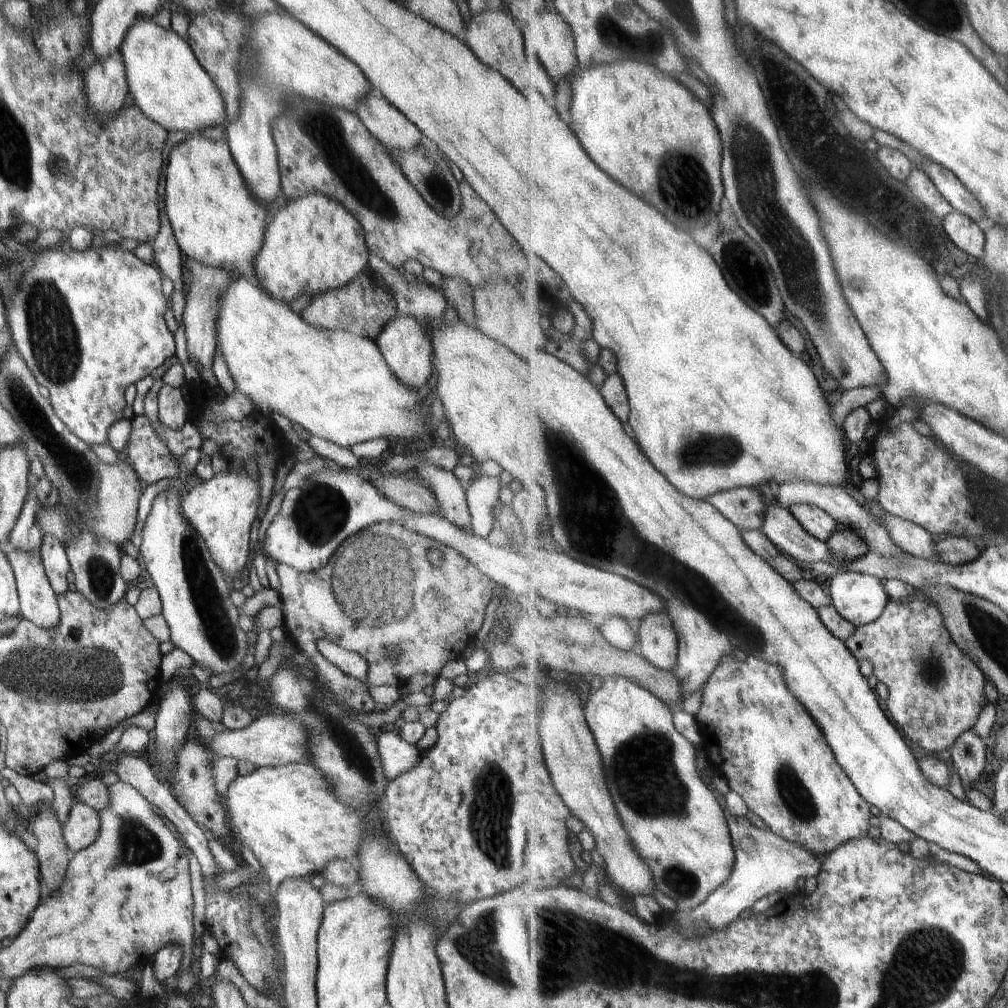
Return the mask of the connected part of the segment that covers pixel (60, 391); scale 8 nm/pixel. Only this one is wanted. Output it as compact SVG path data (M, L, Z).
M90 246L86 250L70 250L63 252L57 247L44 248L35 256L35 260L25 267L25 273L21 275L20 286L17 287L15 294L9 299L7 308L7 323L9 333L12 338L12 346L23 361L32 371L34 378L40 385L48 388L50 396L49 401L58 415L58 418L64 422L68 430L72 431L80 440L86 444L109 444L108 430L112 424L121 420L124 407L127 405L123 400L125 389L130 384L136 383L141 378L148 376L158 368L165 360L169 360L175 355L174 335L166 327L164 322L164 313L167 310L166 298L162 295L162 278L160 272L150 264L144 263L136 255L123 248L111 248Z

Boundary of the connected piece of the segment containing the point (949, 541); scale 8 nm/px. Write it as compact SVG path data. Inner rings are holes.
M946 537L937 543L939 560L943 563L963 565L982 557L983 551L968 537Z

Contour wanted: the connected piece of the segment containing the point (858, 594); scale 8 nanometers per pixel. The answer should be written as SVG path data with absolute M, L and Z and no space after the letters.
M854 569L835 575L830 590L832 604L858 628L878 621L891 601L883 581Z

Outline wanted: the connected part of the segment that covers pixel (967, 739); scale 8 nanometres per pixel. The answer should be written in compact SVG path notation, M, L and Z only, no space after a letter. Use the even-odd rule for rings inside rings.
M974 729L967 730L952 748L954 764L966 792L974 789L972 785L982 776L989 760L988 754L985 738Z

